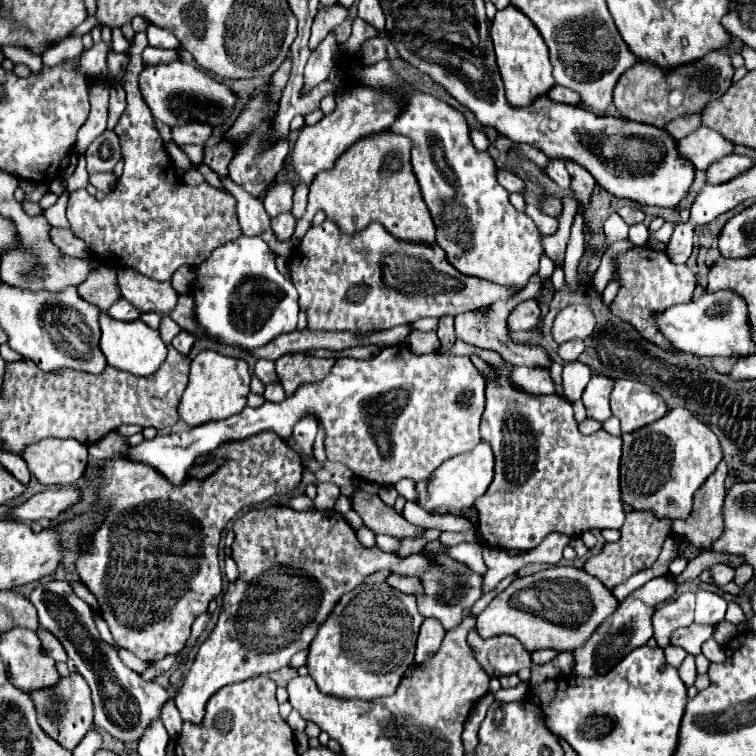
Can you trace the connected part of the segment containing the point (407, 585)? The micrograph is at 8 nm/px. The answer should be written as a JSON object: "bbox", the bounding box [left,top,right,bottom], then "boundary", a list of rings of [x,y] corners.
{"bbox":[386,575,422,595],"boundary":[[[388,575],[386,577],[386,583],[402,593],[408,593],[408,595],[414,595],[414,593],[422,593],[422,585],[420,581],[416,581],[414,577],[406,577],[406,575]]]}

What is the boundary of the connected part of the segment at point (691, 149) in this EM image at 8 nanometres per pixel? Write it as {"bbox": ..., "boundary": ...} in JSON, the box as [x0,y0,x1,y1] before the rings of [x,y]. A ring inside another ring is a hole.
{"bbox":[676,127,734,169],"boundary":[[[708,127],[692,131],[684,139],[676,141],[676,147],[678,155],[688,159],[694,165],[694,169],[706,169],[712,161],[730,155],[734,149],[730,141],[724,141],[724,137],[720,137],[714,129]]]}

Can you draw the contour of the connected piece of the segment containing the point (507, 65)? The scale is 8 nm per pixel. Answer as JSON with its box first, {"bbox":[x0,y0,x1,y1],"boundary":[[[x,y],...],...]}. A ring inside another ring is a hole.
{"bbox":[490,7,556,107],"boundary":[[[512,7],[498,11],[490,25],[490,37],[494,43],[496,63],[504,81],[504,93],[512,107],[530,107],[538,97],[544,97],[556,85],[552,77],[548,47],[544,45],[544,39],[540,37],[538,29],[534,29],[534,25],[528,21],[528,17],[516,13],[516,9]]]}

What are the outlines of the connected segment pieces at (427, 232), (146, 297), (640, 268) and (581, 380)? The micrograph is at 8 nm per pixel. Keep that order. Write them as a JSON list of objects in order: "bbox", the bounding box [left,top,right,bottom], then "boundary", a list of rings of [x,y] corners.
[{"bbox":[294,131,436,241],"boundary":[[[392,131],[368,135],[368,137],[362,137],[360,141],[356,141],[352,145],[352,149],[346,149],[336,159],[336,165],[332,169],[320,171],[314,177],[314,181],[310,183],[308,207],[306,207],[306,213],[302,215],[302,219],[298,221],[294,235],[296,237],[304,236],[306,229],[312,225],[312,217],[316,215],[318,209],[322,209],[326,213],[326,217],[332,217],[332,221],[336,221],[340,225],[340,229],[344,229],[346,233],[354,233],[356,229],[364,229],[364,225],[368,225],[368,221],[380,221],[394,237],[400,237],[402,241],[434,241],[436,229],[434,229],[430,211],[422,199],[418,181],[412,173],[410,149],[412,149],[412,141],[408,141],[408,137],[396,135]]]},{"bbox":[116,267,178,315],"boundary":[[[128,267],[116,269],[116,275],[122,299],[130,301],[136,309],[168,315],[172,311],[172,305],[176,305],[178,295],[168,281],[166,283],[148,281],[148,277]]]},{"bbox":[610,247,696,353],"boundary":[[[632,247],[626,253],[614,257],[614,275],[612,279],[618,281],[620,289],[610,305],[612,315],[630,323],[646,341],[654,343],[656,347],[678,353],[678,349],[660,333],[656,327],[656,315],[664,313],[668,307],[678,303],[688,303],[696,289],[696,273],[684,265],[674,265],[664,251],[654,251],[650,247]]]},{"bbox":[562,361,590,401],"boundary":[[[574,361],[574,363],[566,363],[564,369],[562,369],[562,387],[564,387],[564,397],[568,401],[578,401],[584,393],[584,387],[586,383],[590,381],[590,369],[580,363],[580,361]]]}]

